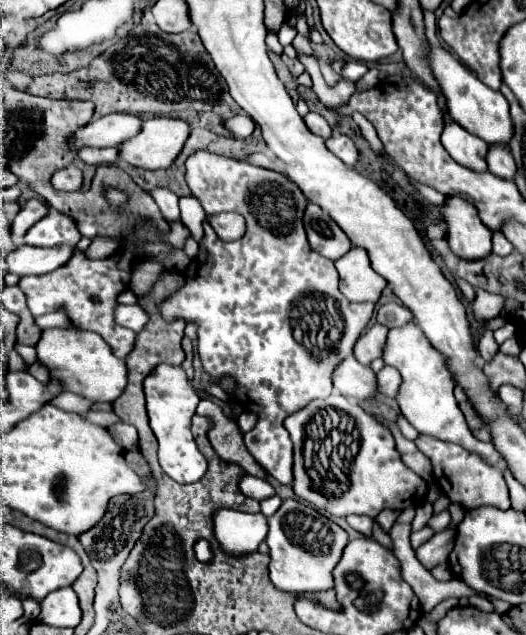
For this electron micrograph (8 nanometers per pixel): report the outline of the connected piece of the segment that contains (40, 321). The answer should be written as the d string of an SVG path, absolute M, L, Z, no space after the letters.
M52 312L52 314L46 314L46 316L36 316L34 322L36 322L36 326L38 326L40 330L44 330L44 328L54 328L54 326L58 326L58 328L68 328L68 320L66 320L66 316L64 316L62 312Z

